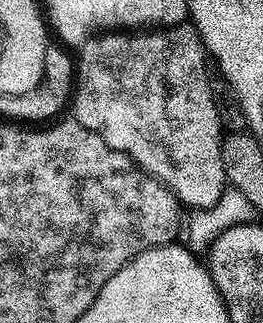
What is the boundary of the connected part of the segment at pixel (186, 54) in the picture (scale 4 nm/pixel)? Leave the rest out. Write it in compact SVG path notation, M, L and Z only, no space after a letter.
M193 22L146 29L141 33L98 33L81 44L77 51L72 96L74 122L96 133L112 149L124 153L141 171L168 188L183 208L217 205L228 190L222 158L224 130L218 116L218 103L214 100L214 87L210 84L206 45Z

